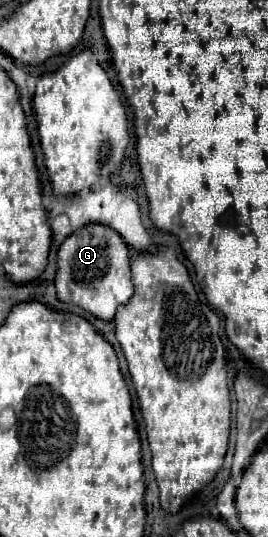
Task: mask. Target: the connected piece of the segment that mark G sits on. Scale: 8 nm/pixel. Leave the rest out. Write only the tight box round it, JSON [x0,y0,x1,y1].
[55,224,133,320]

